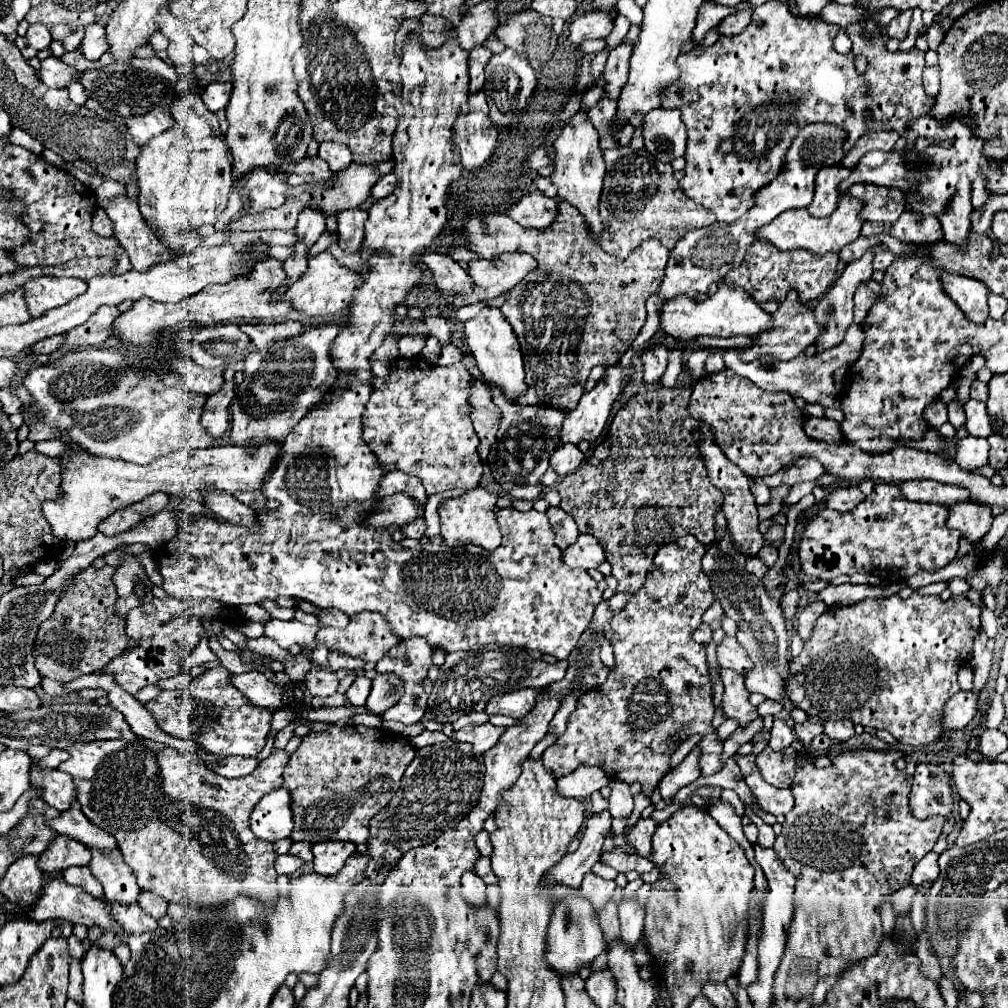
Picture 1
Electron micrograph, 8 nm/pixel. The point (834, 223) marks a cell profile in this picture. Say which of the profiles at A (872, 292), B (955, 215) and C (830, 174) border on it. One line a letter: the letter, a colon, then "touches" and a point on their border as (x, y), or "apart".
A: apart
B: apart
C: touches (824, 216)

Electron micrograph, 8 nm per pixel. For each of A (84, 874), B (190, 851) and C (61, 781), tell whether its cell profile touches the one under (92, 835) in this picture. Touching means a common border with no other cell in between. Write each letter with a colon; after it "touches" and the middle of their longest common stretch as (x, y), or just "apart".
A: apart
B: touches (96, 824)
C: touches (69, 807)

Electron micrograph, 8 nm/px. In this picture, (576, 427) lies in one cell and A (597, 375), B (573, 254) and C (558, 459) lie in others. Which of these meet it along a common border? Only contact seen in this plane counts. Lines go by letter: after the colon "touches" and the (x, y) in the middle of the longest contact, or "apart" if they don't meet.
A: touches (599, 382)
B: touches (577, 403)
C: touches (566, 444)

